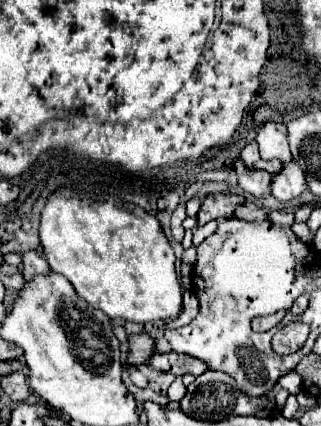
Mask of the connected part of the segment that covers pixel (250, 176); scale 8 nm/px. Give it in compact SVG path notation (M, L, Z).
M236 160L234 168L238 172L238 184L242 186L244 192L254 194L254 196L266 196L266 194L270 194L272 174L268 174L264 170L252 170L242 160Z

